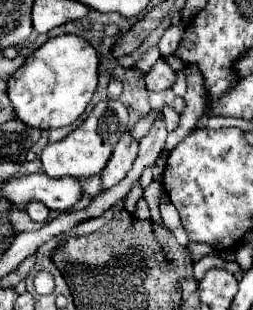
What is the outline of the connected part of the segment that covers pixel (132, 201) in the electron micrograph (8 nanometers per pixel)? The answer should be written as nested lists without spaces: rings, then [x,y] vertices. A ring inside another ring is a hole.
[[[138,182],[138,184],[134,186],[134,190],[132,190],[132,192],[126,196],[126,200],[124,200],[124,206],[122,206],[122,208],[124,208],[128,214],[132,214],[132,216],[134,216],[134,212],[136,212],[136,202],[138,202],[140,194],[142,194],[142,192],[140,192],[140,182]]]

